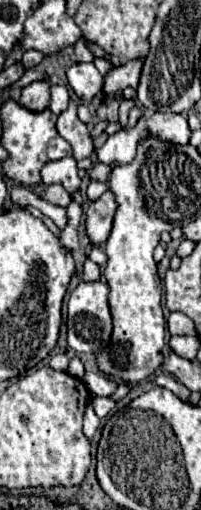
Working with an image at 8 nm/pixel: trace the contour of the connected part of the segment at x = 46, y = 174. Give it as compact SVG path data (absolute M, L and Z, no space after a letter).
M62 158L56 162L48 162L42 168L42 182L48 186L52 182L62 184L68 194L74 194L80 190L80 178L78 178L78 166L74 158Z

